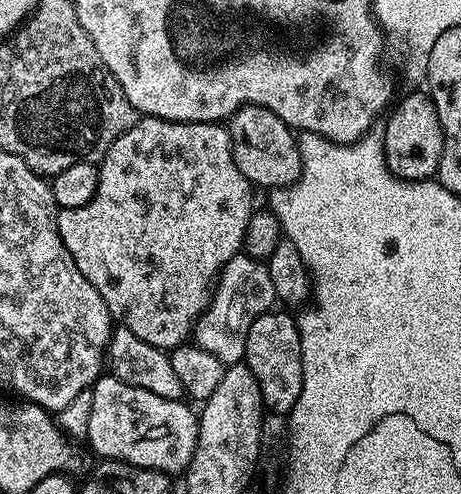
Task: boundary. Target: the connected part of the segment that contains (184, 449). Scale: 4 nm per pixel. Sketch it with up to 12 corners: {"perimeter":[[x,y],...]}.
{"perimeter":[[113,375],[92,386],[85,440],[107,461],[185,474],[185,400]]}

